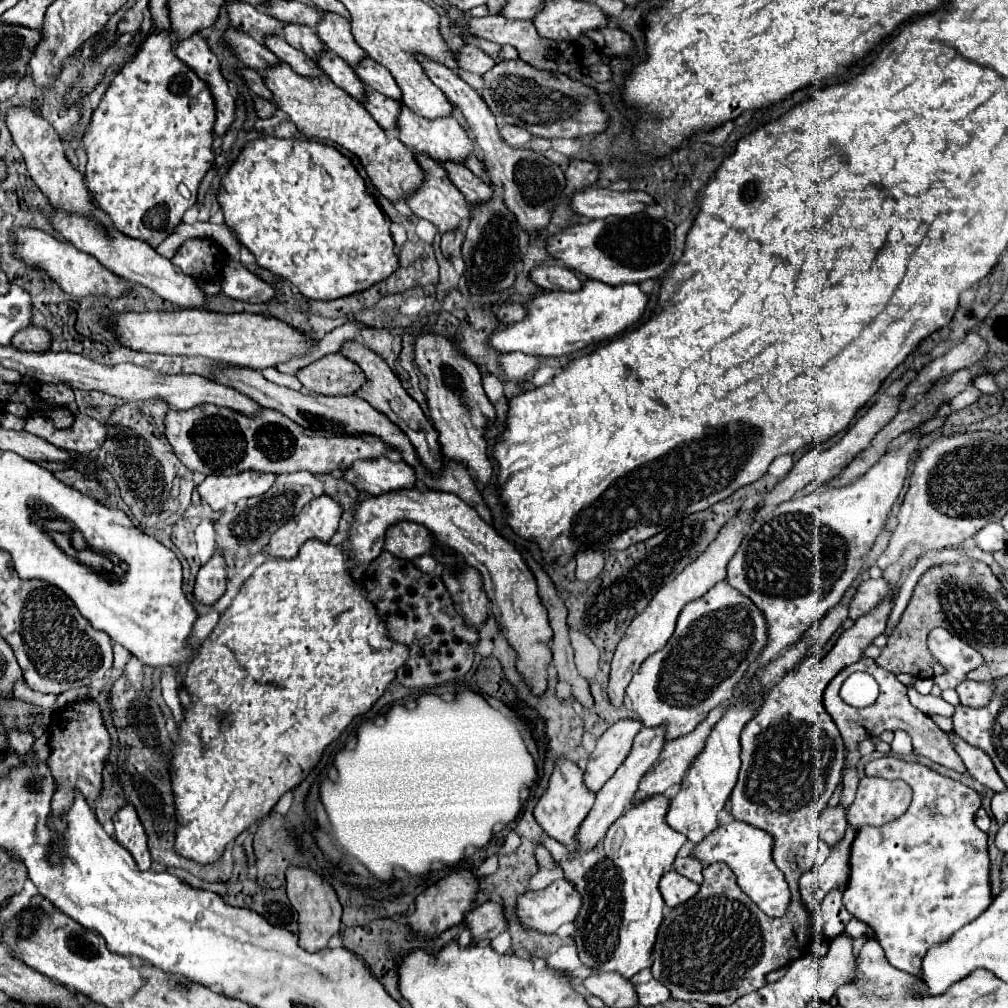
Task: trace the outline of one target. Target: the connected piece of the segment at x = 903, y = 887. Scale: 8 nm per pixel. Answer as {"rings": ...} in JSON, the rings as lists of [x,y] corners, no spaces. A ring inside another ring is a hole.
{"rings":[[[897,756],[871,760],[865,766],[865,772],[867,776],[907,782],[913,788],[913,802],[901,818],[879,828],[865,826],[857,832],[851,846],[851,872],[843,894],[843,904],[851,916],[875,930],[875,936],[883,946],[887,960],[895,968],[915,976],[921,972],[921,960],[933,944],[945,942],[959,928],[967,926],[967,922],[973,922],[979,914],[983,914],[987,910],[987,904],[993,902],[989,888],[987,834],[981,832],[973,822],[975,812],[981,808],[981,796],[961,782],[949,780],[921,764],[907,762]]]}

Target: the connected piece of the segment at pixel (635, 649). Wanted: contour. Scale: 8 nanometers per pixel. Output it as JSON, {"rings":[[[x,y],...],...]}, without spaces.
{"rings":[[[741,508],[739,514],[723,526],[723,530],[719,532],[717,540],[711,542],[711,546],[707,548],[707,552],[703,552],[693,564],[689,564],[673,582],[665,584],[655,598],[649,602],[649,606],[631,622],[631,626],[627,628],[625,636],[621,638],[613,662],[611,662],[611,676],[609,676],[609,702],[615,708],[623,708],[625,706],[625,688],[631,682],[631,676],[641,668],[641,664],[653,654],[659,652],[659,648],[663,648],[667,644],[667,640],[673,636],[675,630],[675,620],[679,616],[679,612],[683,610],[685,604],[697,600],[699,596],[703,596],[709,588],[713,588],[713,584],[717,584],[719,580],[725,580],[725,566],[731,560],[731,556],[737,552],[743,534],[747,530],[747,526],[753,522],[755,518],[755,510],[753,508]]]}

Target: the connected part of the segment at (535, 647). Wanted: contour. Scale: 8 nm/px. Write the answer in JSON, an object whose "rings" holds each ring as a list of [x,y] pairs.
{"rings":[[[415,486],[391,490],[381,496],[369,496],[357,506],[351,522],[353,532],[349,534],[353,552],[351,560],[355,560],[355,564],[369,564],[371,560],[375,560],[381,554],[387,528],[399,520],[411,520],[427,526],[433,532],[435,540],[453,548],[465,558],[471,568],[481,574],[483,590],[491,600],[491,612],[495,616],[495,622],[511,644],[511,648],[517,652],[517,672],[523,676],[533,696],[543,696],[549,680],[549,642],[553,630],[547,620],[547,610],[537,594],[537,582],[529,566],[525,564],[521,552],[505,538],[501,538],[469,504],[459,500],[459,496],[439,490],[421,490],[419,486]]]}

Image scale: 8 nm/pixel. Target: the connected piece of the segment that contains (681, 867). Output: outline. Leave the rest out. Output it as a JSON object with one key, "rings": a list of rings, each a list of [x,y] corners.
{"rings":[[[677,856],[677,860],[675,860],[673,866],[675,866],[677,872],[681,872],[685,878],[693,880],[695,884],[703,882],[703,874],[701,874],[703,864],[699,860],[695,860],[693,856]]]}

